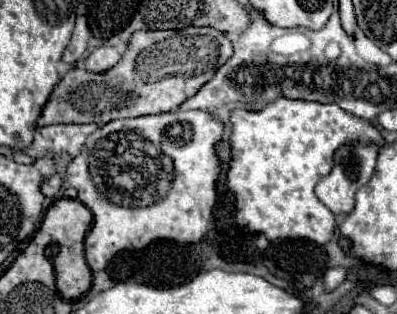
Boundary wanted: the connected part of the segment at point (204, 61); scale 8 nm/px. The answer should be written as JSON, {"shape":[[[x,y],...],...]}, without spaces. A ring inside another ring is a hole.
{"shape":[[[186,27],[178,31],[138,31],[130,37],[128,49],[106,73],[88,73],[70,69],[46,103],[38,127],[54,123],[96,123],[104,125],[114,119],[140,117],[174,111],[182,101],[194,97],[198,89],[214,77],[222,63],[232,57],[230,39],[212,27]]]}

